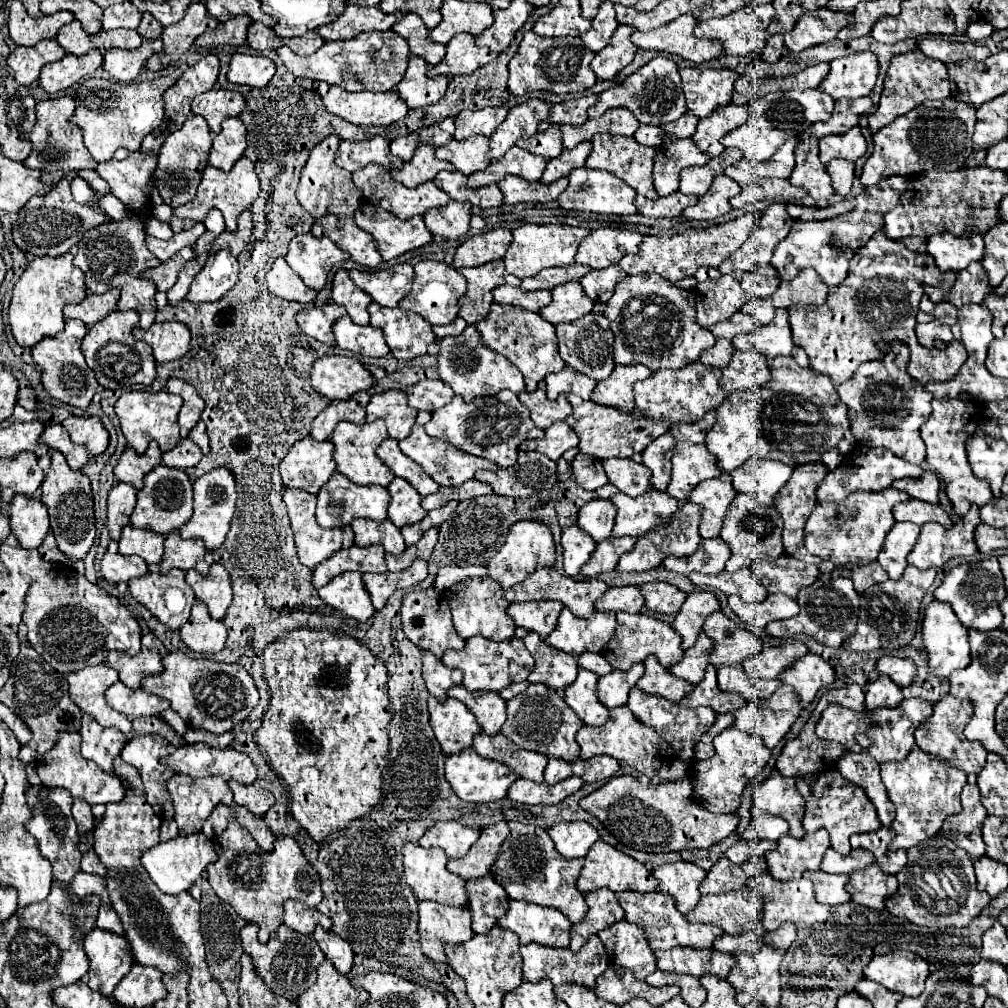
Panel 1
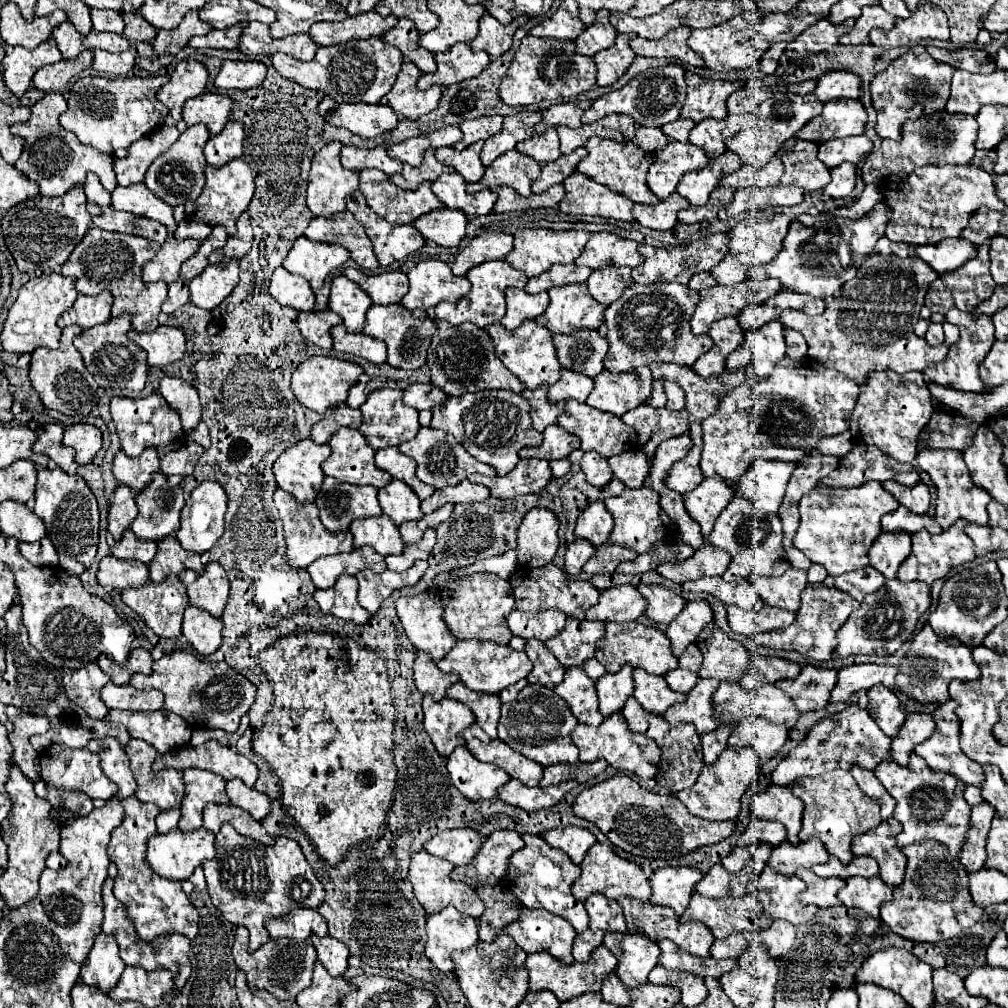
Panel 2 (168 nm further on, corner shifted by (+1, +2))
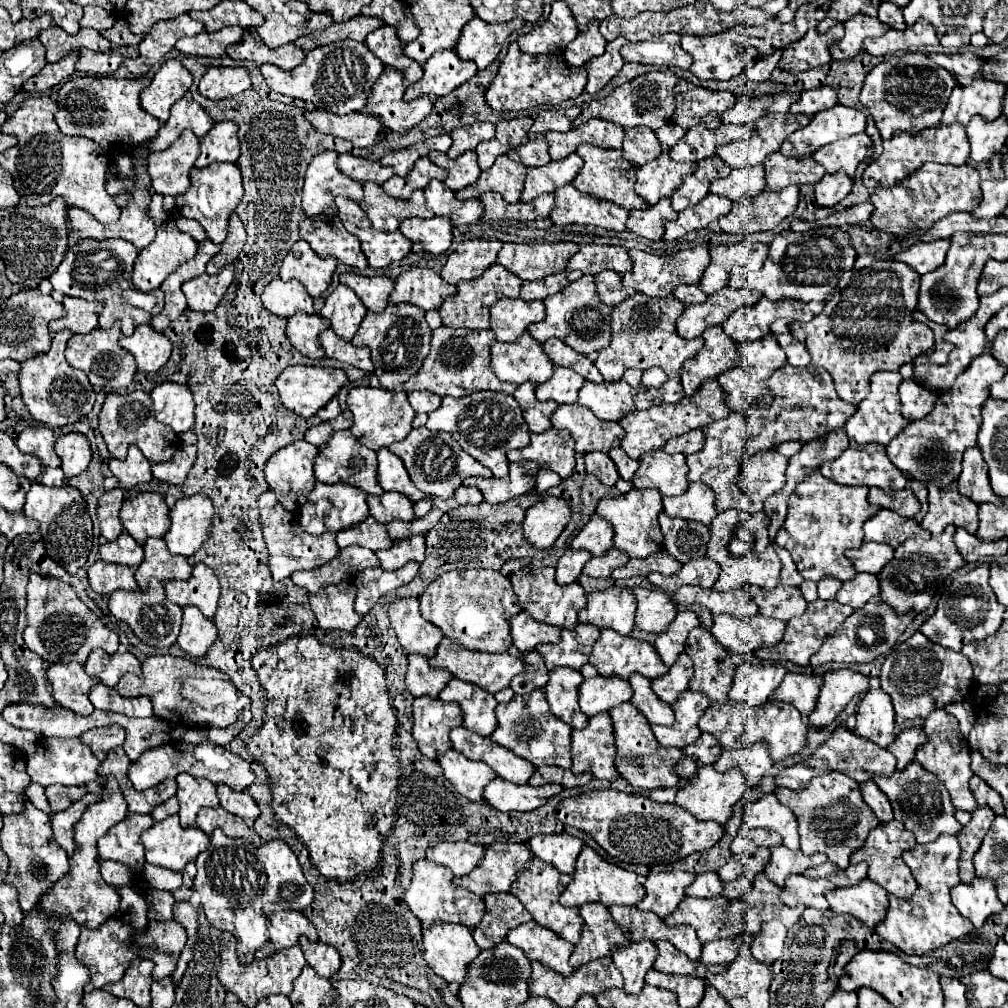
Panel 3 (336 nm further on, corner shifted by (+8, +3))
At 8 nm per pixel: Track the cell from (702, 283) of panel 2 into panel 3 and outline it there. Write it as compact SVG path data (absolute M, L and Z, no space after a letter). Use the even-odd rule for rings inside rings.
M680 284L676 290L674 290L674 296L678 300L682 300L684 304L694 304L694 302L704 302L708 296L700 290L698 284Z

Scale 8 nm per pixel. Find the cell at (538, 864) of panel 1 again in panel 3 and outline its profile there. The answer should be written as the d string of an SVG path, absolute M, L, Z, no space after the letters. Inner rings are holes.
M534 856L534 858L528 862L528 866L526 866L522 872L518 872L516 882L512 884L510 892L524 904L524 908L532 914L532 918L534 918L538 924L542 924L542 926L546 926L546 928L550 928L550 930L556 930L556 934L560 934L564 940L576 944L576 942L580 940L582 918L580 918L580 914L578 914L574 908L566 908L566 906L562 906L562 904L558 902L558 898L560 898L560 894L564 892L564 888L568 886L568 882L570 882L570 876L568 876L568 874L560 872L560 870L554 868L552 864L546 864L544 860L540 860L538 856Z

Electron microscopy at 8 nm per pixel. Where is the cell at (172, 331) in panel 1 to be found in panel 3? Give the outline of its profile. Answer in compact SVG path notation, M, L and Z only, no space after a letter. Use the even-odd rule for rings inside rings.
M150 324L138 326L132 336L122 336L120 346L132 352L138 370L142 372L160 370L172 354L170 338L166 338L162 332L156 332Z

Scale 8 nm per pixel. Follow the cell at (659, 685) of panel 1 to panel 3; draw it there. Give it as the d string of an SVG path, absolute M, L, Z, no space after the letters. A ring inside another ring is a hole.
M632 674L630 678L630 684L632 684L632 690L634 690L634 696L632 696L632 704L634 708L638 708L646 720L650 724L664 724L664 726L670 726L674 722L674 714L672 714L672 706L662 702L654 692L652 692L652 680L646 678L646 676L640 676L640 674Z

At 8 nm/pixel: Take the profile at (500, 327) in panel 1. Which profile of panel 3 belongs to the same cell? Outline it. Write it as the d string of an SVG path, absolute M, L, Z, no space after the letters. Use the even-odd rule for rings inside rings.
M524 332L514 342L492 344L492 370L500 380L522 384L532 380L536 384L546 382L554 374L554 364L544 354L540 342Z

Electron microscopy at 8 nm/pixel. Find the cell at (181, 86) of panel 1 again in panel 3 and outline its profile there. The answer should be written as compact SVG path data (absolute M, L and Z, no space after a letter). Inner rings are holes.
M166 60L154 74L148 88L142 90L140 104L160 122L168 120L172 104L188 92L192 86L192 74L180 64L180 60Z

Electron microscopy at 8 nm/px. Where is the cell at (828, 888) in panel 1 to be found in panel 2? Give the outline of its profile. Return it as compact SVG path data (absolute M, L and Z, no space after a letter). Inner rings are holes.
M799 869L795 873L797 877L801 877L807 883L807 889L799 895L801 903L813 903L817 907L833 907L839 905L837 899L837 891L843 887L843 879L837 877L817 877L811 869Z

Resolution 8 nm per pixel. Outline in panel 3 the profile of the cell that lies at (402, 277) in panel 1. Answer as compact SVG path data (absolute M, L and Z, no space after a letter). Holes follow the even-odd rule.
M346 272L340 274L340 282L350 286L370 312L382 312L388 306L388 294L394 290L394 280L388 276L360 276Z

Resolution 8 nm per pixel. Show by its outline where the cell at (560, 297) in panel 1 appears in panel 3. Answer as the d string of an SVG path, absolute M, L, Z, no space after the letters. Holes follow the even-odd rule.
M582 276L580 280L570 282L558 294L548 296L544 300L544 304L546 304L546 318L542 322L528 326L528 332L538 342L546 342L548 338L560 338L568 344L574 342L572 346L576 348L576 352L582 352L586 356L598 352L600 348L604 348L608 344L608 338L610 338L608 314L612 312L612 308L600 304L600 300L596 298L592 276ZM574 336L576 336L576 340L574 340Z

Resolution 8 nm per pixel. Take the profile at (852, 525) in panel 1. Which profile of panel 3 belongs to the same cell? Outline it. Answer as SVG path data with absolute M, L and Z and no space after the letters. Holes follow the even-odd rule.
M816 472L790 494L788 516L778 530L776 542L792 554L806 580L820 582L824 578L836 578L848 582L848 578L854 578L856 570L846 558L846 550L862 544L862 526L878 510L880 506L868 502L868 486L842 486Z

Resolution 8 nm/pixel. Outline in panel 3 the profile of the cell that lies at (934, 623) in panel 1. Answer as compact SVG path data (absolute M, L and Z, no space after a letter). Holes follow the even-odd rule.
M916 632L904 644L898 644L892 654L886 656L880 670L880 684L886 694L890 694L898 718L926 718L934 708L944 708L956 698L964 698L974 684L972 664L964 654L942 648L930 642L926 636Z

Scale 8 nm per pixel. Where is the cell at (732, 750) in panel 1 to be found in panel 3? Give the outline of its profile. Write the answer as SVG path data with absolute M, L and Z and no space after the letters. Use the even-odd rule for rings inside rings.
M706 764L706 766L700 766L700 770L692 778L692 782L688 782L684 788L678 790L676 804L682 806L684 810L688 810L698 820L714 820L724 826L732 814L734 804L742 798L742 794L746 790L748 790L748 786L746 786L746 780L744 780L744 774L740 768L730 768L728 772L718 772L718 770L714 770L712 764Z

